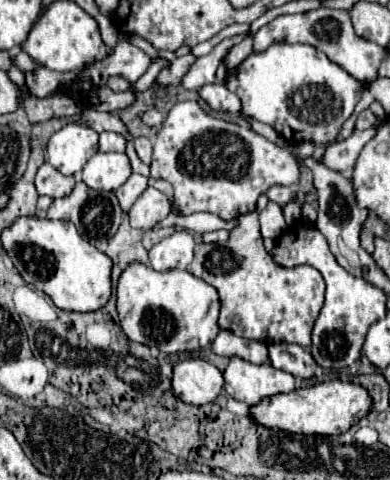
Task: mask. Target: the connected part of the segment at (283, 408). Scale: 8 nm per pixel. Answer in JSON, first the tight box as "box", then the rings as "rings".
{"box":[249,380,371,434],"rings":[[[329,380],[323,384],[297,388],[289,394],[275,394],[267,400],[261,400],[259,404],[249,406],[249,416],[253,424],[265,426],[265,428],[279,428],[283,432],[291,434],[341,434],[347,432],[359,418],[369,414],[371,410],[371,398],[365,388],[353,382],[341,382],[341,380]]]}

